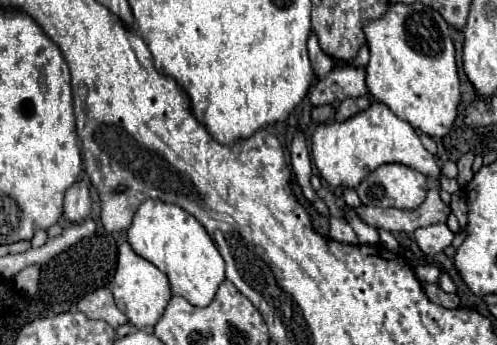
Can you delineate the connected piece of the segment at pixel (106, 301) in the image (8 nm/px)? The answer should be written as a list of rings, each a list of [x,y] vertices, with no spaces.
[[[99,288],[91,294],[87,294],[83,300],[79,300],[77,308],[87,314],[89,318],[99,318],[105,320],[107,324],[111,324],[113,328],[127,324],[127,316],[115,306],[113,302],[113,294],[107,288]]]

